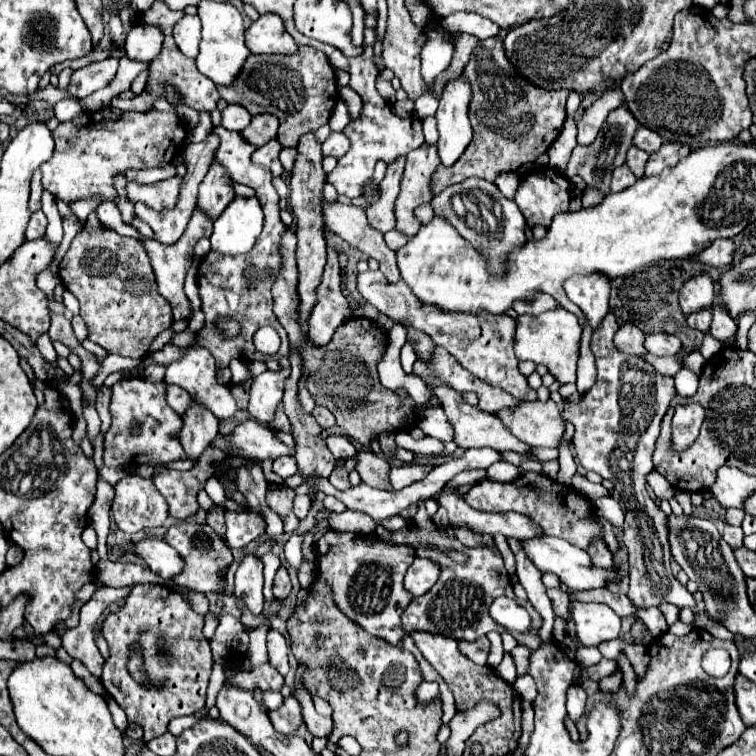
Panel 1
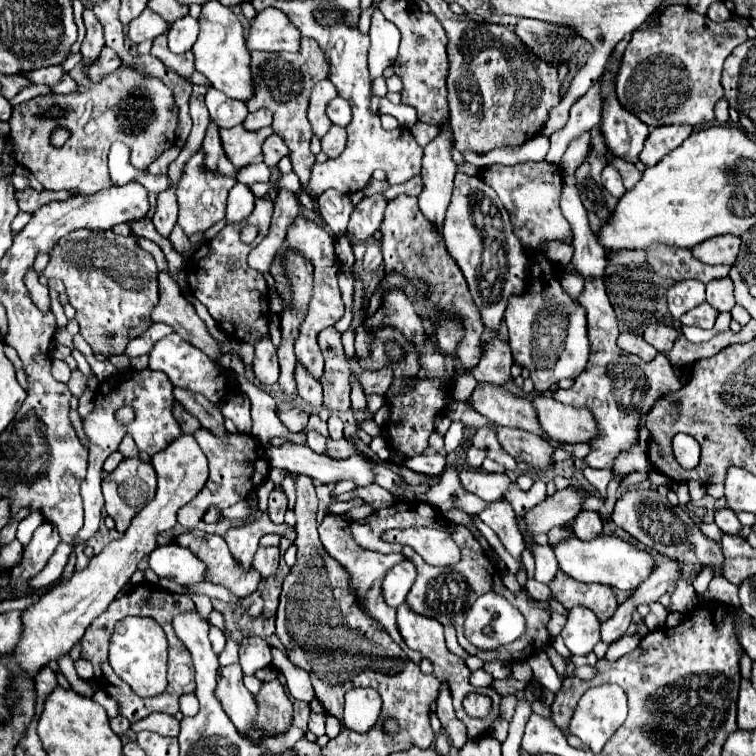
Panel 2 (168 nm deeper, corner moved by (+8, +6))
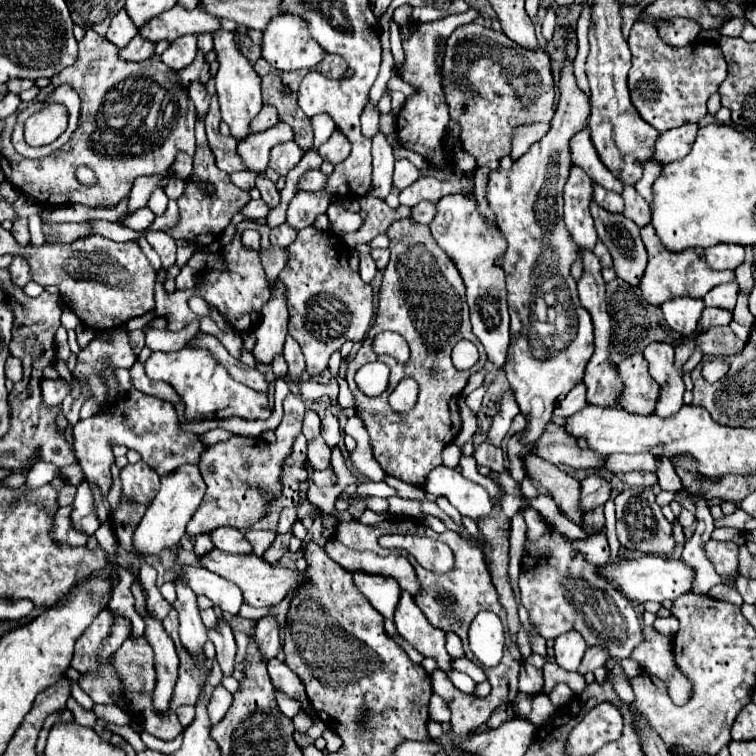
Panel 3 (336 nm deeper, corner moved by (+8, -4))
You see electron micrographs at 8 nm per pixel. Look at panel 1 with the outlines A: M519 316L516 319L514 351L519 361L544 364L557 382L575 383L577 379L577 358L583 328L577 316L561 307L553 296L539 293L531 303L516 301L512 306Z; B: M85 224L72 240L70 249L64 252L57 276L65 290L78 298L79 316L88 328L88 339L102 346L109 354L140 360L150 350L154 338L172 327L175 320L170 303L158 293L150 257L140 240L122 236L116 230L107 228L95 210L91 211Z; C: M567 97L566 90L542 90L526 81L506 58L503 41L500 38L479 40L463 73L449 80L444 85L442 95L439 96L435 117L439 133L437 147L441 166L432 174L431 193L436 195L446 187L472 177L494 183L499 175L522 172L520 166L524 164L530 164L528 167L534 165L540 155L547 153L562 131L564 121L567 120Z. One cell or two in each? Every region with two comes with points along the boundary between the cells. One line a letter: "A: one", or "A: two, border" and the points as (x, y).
A: two, border (560, 307), (542, 311), (538, 315), (519, 315)
B: one
C: two, border (464, 72), (472, 90), (467, 112), (472, 136), (451, 165), (441, 165)

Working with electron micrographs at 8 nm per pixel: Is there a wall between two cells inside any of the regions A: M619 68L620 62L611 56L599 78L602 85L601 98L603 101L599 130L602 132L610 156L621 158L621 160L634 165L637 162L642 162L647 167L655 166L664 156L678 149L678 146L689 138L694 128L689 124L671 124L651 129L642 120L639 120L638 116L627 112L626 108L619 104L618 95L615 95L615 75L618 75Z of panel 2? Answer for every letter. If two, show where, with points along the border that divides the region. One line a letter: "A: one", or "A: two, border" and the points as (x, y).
A: two, border (651, 129), (638, 156), (639, 161)

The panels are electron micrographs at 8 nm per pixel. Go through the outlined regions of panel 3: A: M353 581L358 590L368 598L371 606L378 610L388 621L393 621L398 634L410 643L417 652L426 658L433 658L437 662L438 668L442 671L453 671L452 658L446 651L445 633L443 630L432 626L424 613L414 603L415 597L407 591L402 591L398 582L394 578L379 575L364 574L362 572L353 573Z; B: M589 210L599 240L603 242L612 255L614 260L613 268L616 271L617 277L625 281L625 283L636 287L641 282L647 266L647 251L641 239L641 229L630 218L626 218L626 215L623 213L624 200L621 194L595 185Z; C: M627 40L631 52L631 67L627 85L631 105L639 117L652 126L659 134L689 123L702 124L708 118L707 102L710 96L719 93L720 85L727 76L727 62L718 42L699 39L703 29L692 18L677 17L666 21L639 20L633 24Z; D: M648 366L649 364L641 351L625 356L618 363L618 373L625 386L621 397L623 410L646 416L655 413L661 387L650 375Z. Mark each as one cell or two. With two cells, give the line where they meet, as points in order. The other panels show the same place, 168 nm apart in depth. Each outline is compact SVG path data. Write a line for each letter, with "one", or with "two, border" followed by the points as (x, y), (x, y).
A: two, border (402, 591), (392, 616), (393, 620)
B: two, border (592, 199), (605, 209), (622, 213)
C: two, border (656, 22), (659, 34), (671, 45), (686, 45), (694, 39), (698, 39)
D: one

